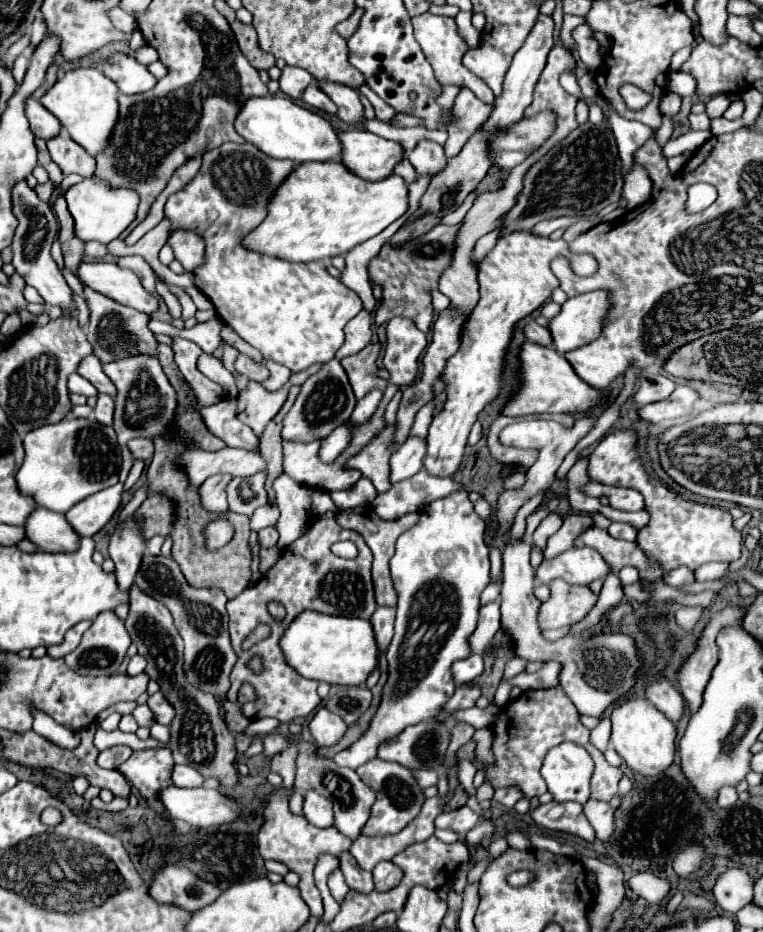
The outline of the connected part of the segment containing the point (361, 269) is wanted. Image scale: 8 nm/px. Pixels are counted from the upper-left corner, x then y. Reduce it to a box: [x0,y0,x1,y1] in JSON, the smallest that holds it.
[341,217,407,311]

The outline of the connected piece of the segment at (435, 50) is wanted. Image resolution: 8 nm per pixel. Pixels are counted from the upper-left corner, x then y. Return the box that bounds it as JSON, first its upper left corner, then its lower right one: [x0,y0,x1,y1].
[413,13,495,103]

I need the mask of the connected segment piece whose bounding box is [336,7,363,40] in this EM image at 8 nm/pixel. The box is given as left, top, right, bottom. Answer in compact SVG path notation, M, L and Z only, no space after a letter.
M356 8L352 15L345 21L337 24L336 31L341 35L341 37L345 38L346 40L355 33L357 27L359 26L359 21L363 15L363 9Z

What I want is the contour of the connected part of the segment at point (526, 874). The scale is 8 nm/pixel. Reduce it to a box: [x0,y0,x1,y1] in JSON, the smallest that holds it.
[507,871,534,887]

